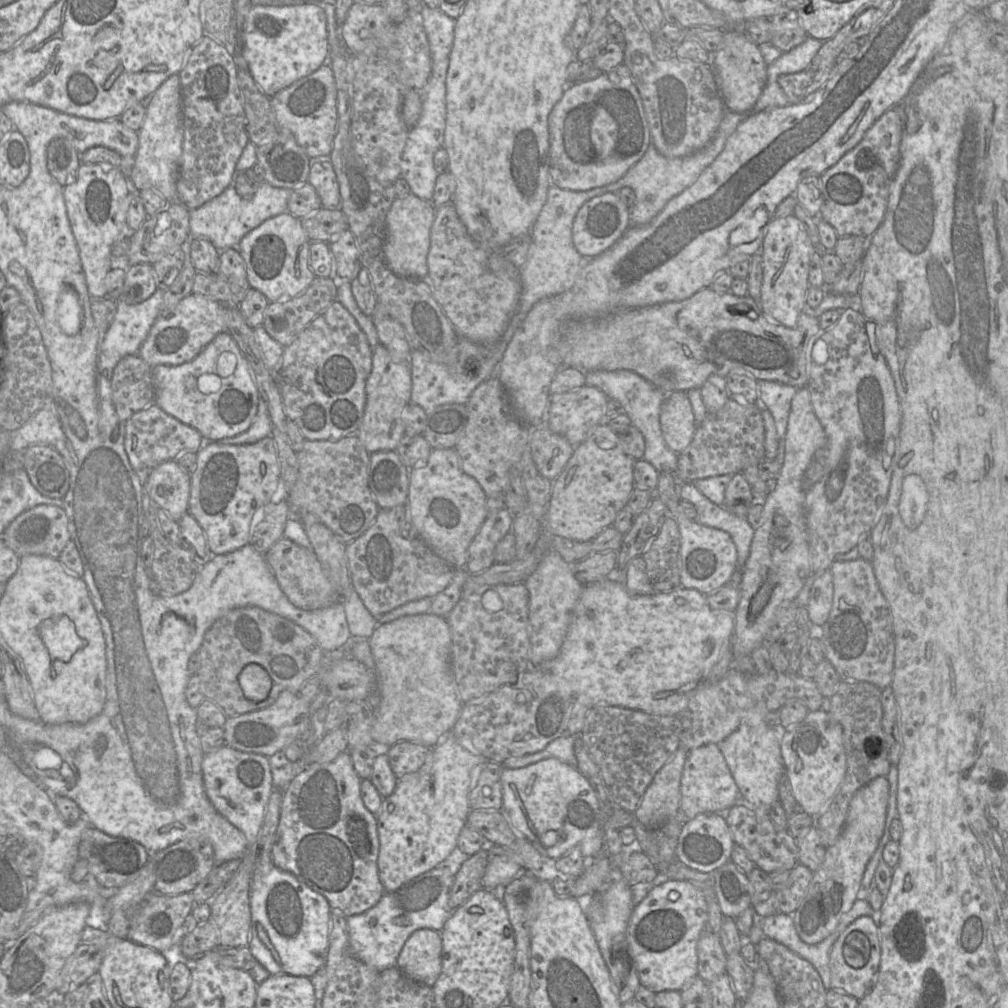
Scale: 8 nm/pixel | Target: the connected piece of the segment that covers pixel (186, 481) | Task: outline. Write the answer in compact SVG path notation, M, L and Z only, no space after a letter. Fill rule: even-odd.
M174 459L151 469L145 490L156 506L178 522L189 513L190 486L191 473Z

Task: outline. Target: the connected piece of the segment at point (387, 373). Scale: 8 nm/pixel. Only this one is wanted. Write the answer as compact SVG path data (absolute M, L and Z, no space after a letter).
M379 343L372 350L372 370L366 380L366 404L357 437L369 452L396 451L405 434L403 412L410 403L412 390L411 365L396 362Z

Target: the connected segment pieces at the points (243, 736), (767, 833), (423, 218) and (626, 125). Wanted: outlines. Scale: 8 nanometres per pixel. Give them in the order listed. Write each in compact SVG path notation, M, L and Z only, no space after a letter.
M282 691L275 702L266 708L227 717L223 725L224 745L233 749L270 757L304 735L310 722L310 703L298 694Z
M734 805L724 814L735 844L742 846L756 867L771 873L791 870L799 862L799 849L796 839L787 830L778 828L769 818L768 812L761 809L749 809L745 805Z
M410 193L405 198L396 198L386 216L383 252L388 268L398 276L412 279L427 279L427 255L430 248L430 230L435 219L436 207Z
M624 64L595 79L565 88L549 113L548 129L552 185L573 191L588 191L616 182L651 144L641 96Z

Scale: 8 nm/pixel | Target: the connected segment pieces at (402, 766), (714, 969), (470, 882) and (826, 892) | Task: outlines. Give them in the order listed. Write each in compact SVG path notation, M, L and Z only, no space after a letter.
M399 741L389 747L389 765L399 779L407 773L416 772L424 764L429 747L409 741Z
M709 928L697 943L698 976L707 983L715 981L726 973L727 955L721 945L719 935Z
M483 849L470 856L461 866L450 889L452 909L464 904L476 891L482 889L482 878L488 864L488 853Z
M881 776L868 782L853 795L842 833L836 842L827 848L824 861L814 871L805 897L799 907L792 913L795 929L803 942L817 944L829 936L838 925L841 917L851 909L855 900L862 894L862 878L866 866L884 833L889 790L887 777Z

